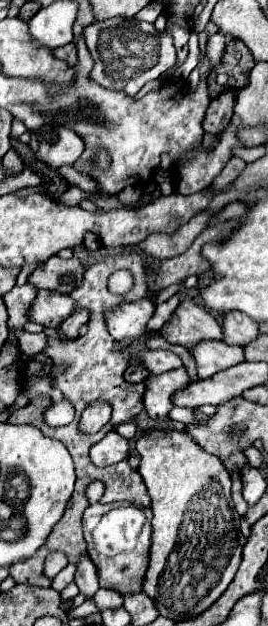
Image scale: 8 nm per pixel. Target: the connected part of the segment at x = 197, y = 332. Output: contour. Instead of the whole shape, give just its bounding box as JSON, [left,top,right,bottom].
[159,302,221,348]

